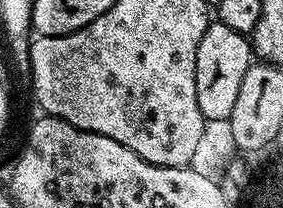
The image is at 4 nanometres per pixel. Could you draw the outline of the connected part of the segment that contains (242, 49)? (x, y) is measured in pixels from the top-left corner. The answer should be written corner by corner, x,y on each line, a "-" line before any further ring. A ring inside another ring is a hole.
212,21
207,27
205,36
201,36
201,44
197,44
197,104
201,104
201,112
208,123
223,122
230,119
233,104
237,100
237,91
241,89
241,80
245,80
245,72
253,64
253,47
248,35
233,32
223,22

